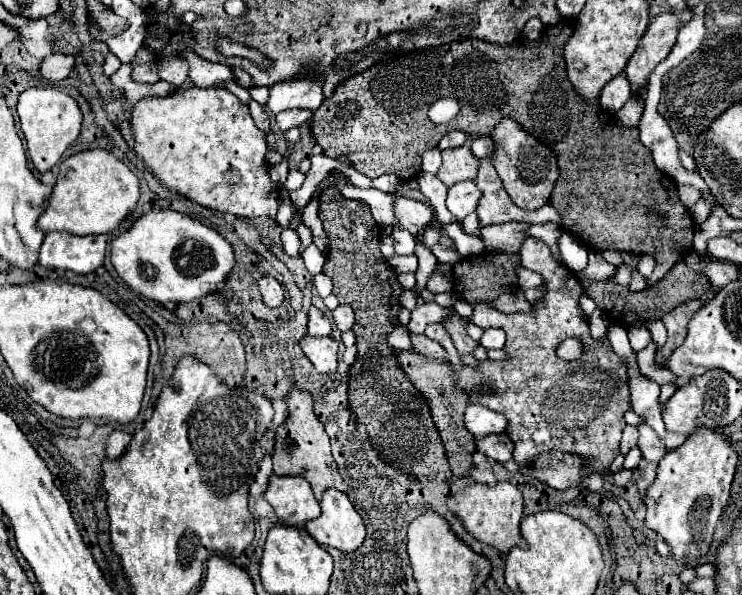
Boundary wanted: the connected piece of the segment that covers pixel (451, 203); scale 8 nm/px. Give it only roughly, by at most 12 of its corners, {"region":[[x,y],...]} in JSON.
{"region":[[474,181],[448,189],[446,207],[460,221],[478,205]]}

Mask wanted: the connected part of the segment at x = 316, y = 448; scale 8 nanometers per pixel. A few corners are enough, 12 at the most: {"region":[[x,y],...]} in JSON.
{"region":[[294,389],[276,429],[274,473],[304,477],[316,499],[346,483],[312,397]]}

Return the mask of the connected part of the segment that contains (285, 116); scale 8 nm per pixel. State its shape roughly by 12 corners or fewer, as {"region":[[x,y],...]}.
{"region":[[288,109],[276,115],[282,131],[300,127],[312,113],[306,109]]}

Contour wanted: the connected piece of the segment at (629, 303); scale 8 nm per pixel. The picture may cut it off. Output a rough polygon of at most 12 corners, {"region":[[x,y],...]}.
{"region":[[678,261],[662,281],[632,293],[612,279],[586,295],[624,327],[660,319],[702,297],[710,281]]}

